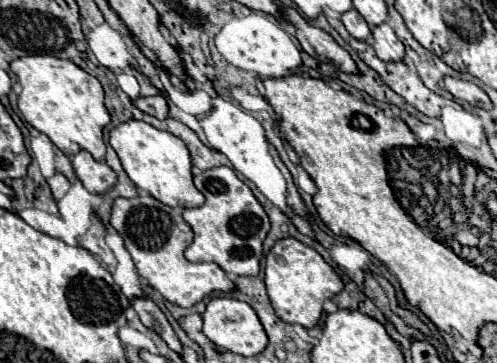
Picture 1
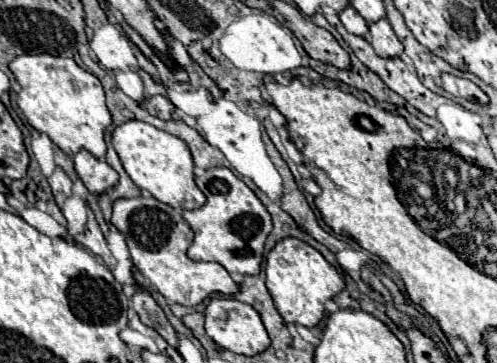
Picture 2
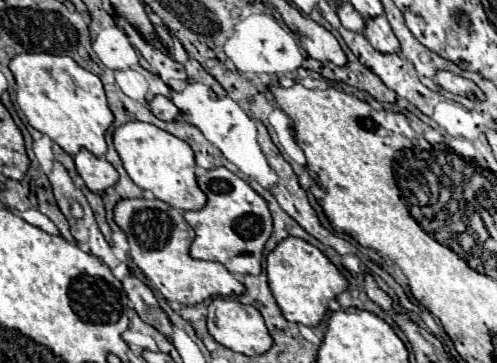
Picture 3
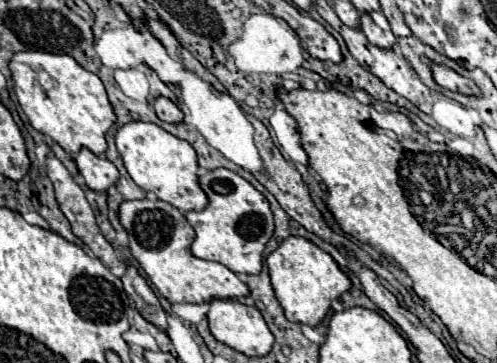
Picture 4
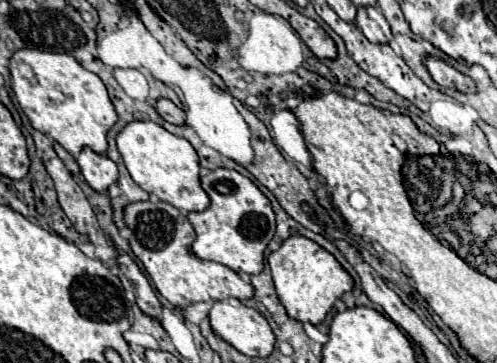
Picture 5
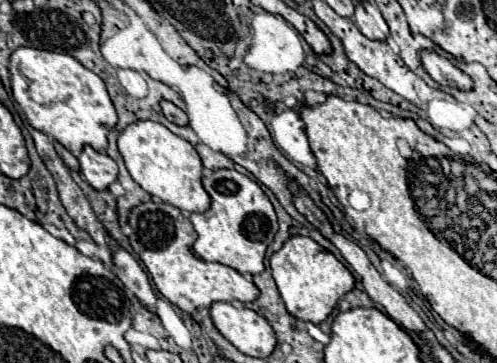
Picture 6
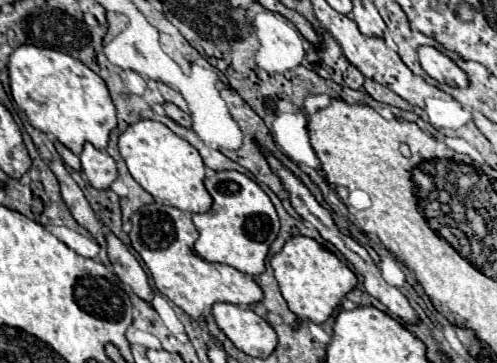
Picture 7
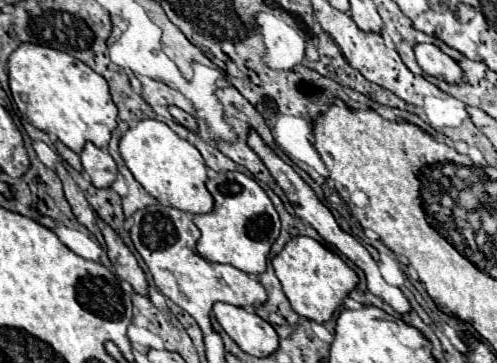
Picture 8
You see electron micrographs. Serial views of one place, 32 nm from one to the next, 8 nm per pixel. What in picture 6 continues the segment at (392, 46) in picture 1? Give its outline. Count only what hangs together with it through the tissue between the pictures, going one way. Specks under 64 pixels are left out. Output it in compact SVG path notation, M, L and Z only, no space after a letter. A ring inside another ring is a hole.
M356 2L352 20L364 36L368 36L372 40L386 40L388 24L384 22L380 10L372 2Z

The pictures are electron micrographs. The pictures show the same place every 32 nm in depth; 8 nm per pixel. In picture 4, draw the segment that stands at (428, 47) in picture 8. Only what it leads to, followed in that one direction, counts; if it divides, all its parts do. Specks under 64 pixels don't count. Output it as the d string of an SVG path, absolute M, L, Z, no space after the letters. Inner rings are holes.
M430 64L432 68L432 76L436 80L436 84L440 84L442 88L448 88L452 92L460 92L460 94L476 94L480 92L478 86L474 84L474 80L460 76L458 72L454 72L452 68L444 66L444 64Z

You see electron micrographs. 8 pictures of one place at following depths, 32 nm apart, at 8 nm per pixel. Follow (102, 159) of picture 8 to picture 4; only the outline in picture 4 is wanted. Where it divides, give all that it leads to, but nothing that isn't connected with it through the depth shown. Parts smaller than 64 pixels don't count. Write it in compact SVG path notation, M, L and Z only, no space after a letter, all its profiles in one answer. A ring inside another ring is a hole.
M88 148L80 150L76 164L78 164L78 170L84 176L88 188L92 188L94 192L106 192L112 184L118 182L116 166L108 158L96 156Z

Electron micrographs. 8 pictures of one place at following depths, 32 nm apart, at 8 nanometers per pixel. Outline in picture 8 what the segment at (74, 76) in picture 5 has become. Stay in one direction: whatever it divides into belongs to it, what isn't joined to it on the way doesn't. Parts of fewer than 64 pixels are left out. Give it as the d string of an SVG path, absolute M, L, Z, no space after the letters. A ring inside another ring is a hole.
M24 42L10 54L8 82L10 82L10 92L12 92L12 98L18 110L26 114L32 126L36 126L38 130L46 134L54 134L60 142L64 142L74 152L80 152L86 142L94 142L98 148L108 146L110 134L116 128L118 108L112 102L108 82L100 74L96 74L92 68L88 68L84 62L72 58L66 52L40 46L40 44L32 44L32 42Z

